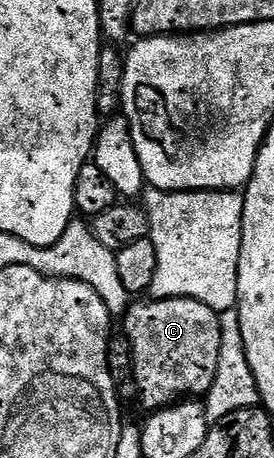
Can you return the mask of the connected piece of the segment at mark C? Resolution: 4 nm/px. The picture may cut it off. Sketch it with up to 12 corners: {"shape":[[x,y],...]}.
{"shape":[[137,300],[124,315],[146,411],[209,393],[218,311]]}

